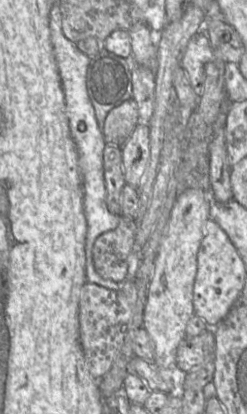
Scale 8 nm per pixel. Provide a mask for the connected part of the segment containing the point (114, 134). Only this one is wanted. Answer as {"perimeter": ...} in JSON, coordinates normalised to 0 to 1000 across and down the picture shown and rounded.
{"perimeter":[[[530,237],[437,273],[413,309],[429,348],[502,350],[559,300],[559,258],[547,242]]]}

